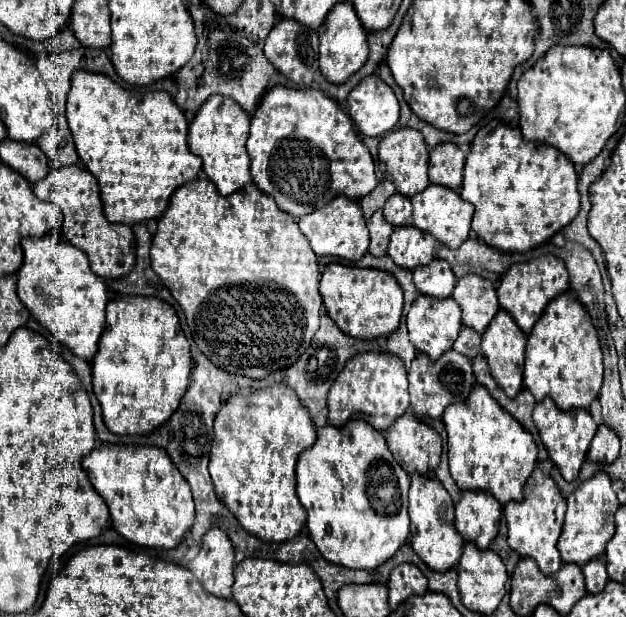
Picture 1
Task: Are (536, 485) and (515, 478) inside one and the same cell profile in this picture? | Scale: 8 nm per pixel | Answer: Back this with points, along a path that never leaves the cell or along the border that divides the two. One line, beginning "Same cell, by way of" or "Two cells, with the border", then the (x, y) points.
Two cells, with the border (504, 505), (511, 500), (521, 501), (523, 499), (522, 491), (525, 482), (533, 473), (533, 470), (538, 466)

